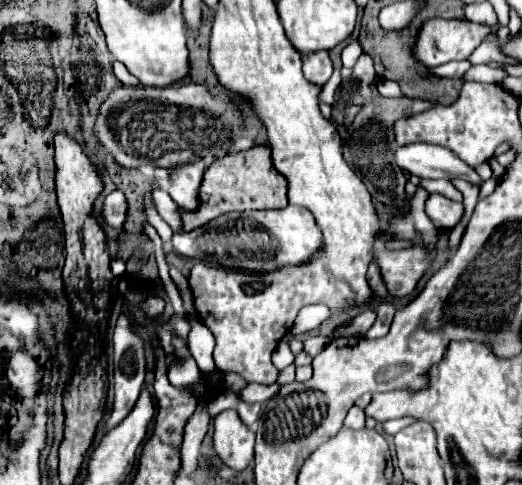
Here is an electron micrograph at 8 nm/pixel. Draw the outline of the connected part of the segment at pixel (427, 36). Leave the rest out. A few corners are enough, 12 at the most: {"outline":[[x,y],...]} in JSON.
{"outline":[[427,18],[413,56],[427,68],[467,60],[491,32],[467,19]]}

